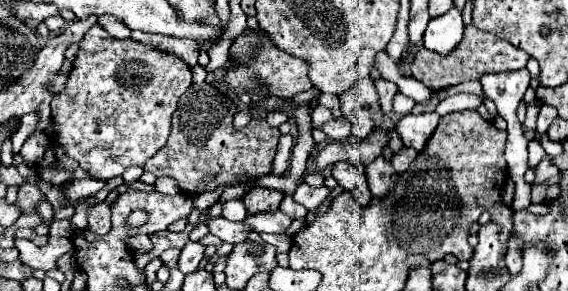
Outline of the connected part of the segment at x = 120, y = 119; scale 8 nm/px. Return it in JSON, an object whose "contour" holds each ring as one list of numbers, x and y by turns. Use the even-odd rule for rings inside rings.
{"contour":[[95,24,79,41,79,51,63,91,53,95,51,99,55,141,93,179,109,181,113,177,119,177,131,165,141,167,167,143,171,115,177,109,177,99,189,89,189,85,191,69,179,57,157,51,133,39,113,39,99,24]]}

